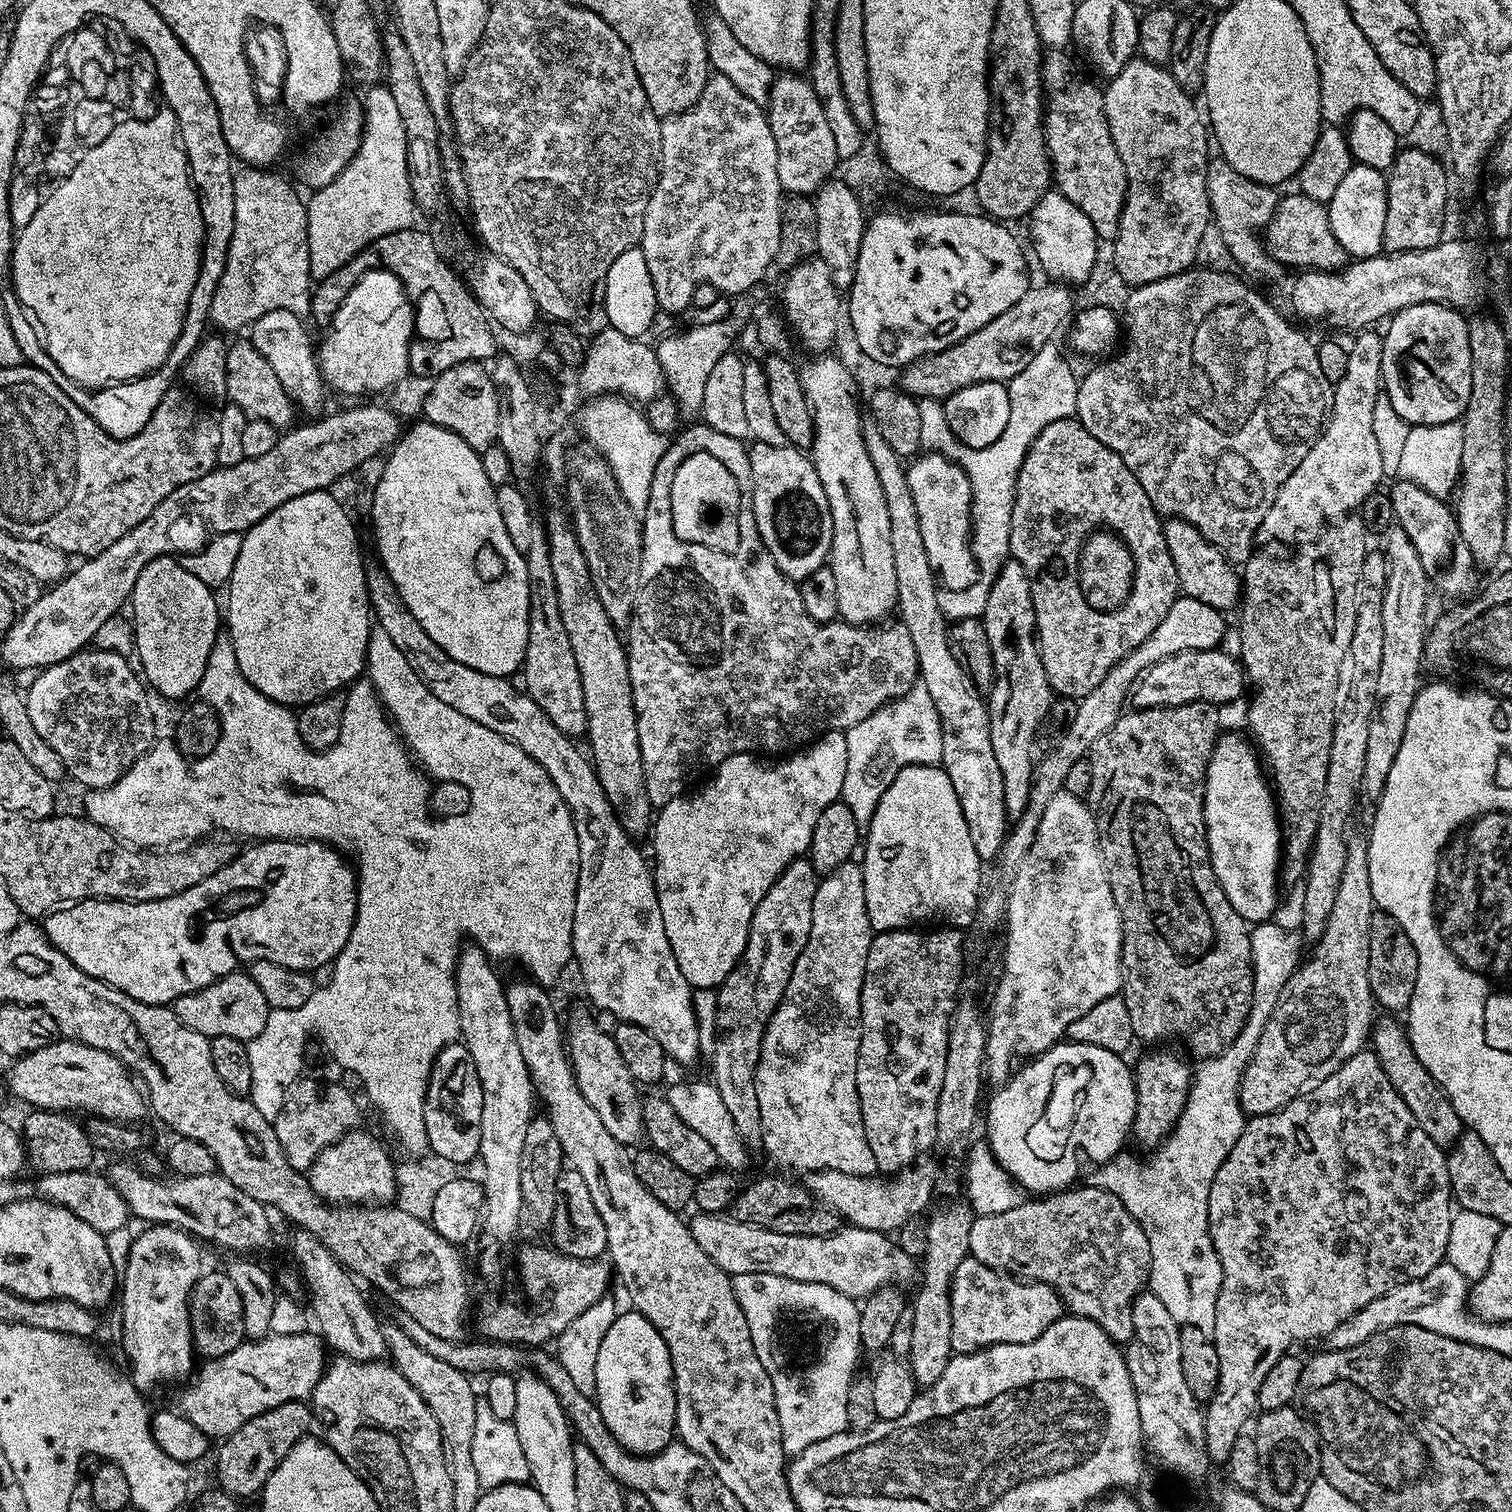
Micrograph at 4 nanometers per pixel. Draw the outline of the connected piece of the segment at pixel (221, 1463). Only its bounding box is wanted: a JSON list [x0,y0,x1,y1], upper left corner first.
[215,1400,314,1498]

